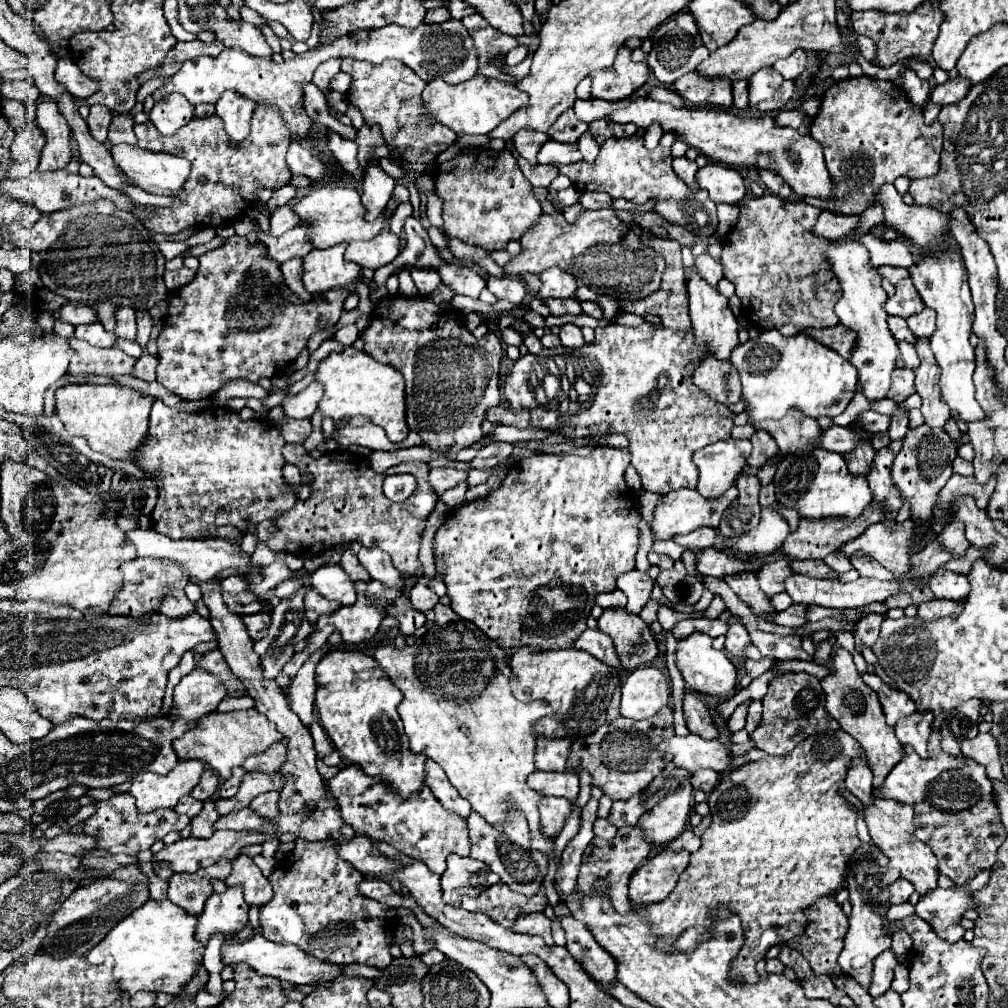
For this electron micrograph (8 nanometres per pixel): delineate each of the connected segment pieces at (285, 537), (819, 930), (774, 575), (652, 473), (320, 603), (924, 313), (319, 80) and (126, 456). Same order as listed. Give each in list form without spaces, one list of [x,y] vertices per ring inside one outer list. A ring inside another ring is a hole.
[[[285,444],[283,456],[299,470],[313,474],[313,492],[309,500],[299,500],[287,514],[283,514],[283,518],[275,518],[275,522],[263,522],[263,526],[257,526],[257,542],[267,544],[273,552],[287,552],[303,558],[309,558],[309,554],[323,554],[325,550],[341,546],[341,542],[359,542],[363,548],[385,550],[401,574],[417,574],[423,568],[419,562],[419,546],[431,506],[423,504],[425,500],[419,500],[419,494],[431,492],[427,484],[427,464],[405,462],[379,474],[359,454],[327,452],[315,460],[299,444]],[[401,472],[413,474],[417,488],[411,498],[397,504],[383,494],[383,480],[389,474]]]
[[[821,898],[821,902],[817,902],[815,906],[811,906],[807,910],[807,916],[809,916],[807,930],[787,944],[791,948],[799,950],[807,958],[807,962],[811,964],[815,974],[839,974],[841,968],[837,964],[837,956],[843,950],[843,938],[845,938],[845,932],[847,932],[847,926],[849,926],[845,912],[835,902],[835,898]]]
[[[781,558],[781,560],[775,560],[775,562],[769,562],[769,564],[761,566],[761,570],[757,574],[757,580],[759,580],[759,586],[761,586],[761,590],[765,592],[767,598],[773,598],[775,594],[783,592],[783,578],[787,574],[793,574],[789,570],[787,558]]]
[[[643,322],[635,328],[609,324],[595,328],[595,342],[585,344],[579,350],[557,346],[551,350],[543,348],[543,354],[537,356],[521,356],[505,378],[503,394],[511,406],[529,408],[533,428],[547,428],[551,432],[569,436],[627,436],[631,446],[631,462],[641,476],[645,490],[667,494],[677,488],[695,488],[697,468],[691,464],[693,452],[717,440],[729,438],[733,428],[733,412],[725,404],[711,400],[691,380],[705,350],[707,344],[695,342],[693,328],[673,330],[653,322]]]
[[[309,590],[307,596],[305,596],[305,614],[307,618],[315,624],[319,616],[323,614],[329,614],[329,612],[335,612],[339,610],[339,604],[337,602],[327,602],[323,600],[323,596],[319,596],[315,590]]]
[[[925,308],[919,314],[907,318],[907,326],[911,328],[915,338],[931,338],[931,334],[935,332],[935,312],[931,308]]]
[[[329,58],[327,62],[319,64],[319,68],[313,74],[313,82],[319,86],[319,90],[329,90],[329,80],[339,72],[341,58]]]
[[[69,384],[55,392],[55,416],[63,422],[69,434],[85,436],[95,452],[131,464],[137,462],[135,454],[145,444],[151,406],[153,398],[143,398],[125,386]]]

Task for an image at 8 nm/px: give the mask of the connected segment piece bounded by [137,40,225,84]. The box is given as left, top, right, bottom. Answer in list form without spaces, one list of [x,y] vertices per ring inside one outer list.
[[[191,40],[191,42],[177,42],[175,48],[165,56],[163,64],[157,66],[157,68],[151,68],[151,70],[145,70],[143,74],[139,74],[139,84],[155,78],[157,76],[173,76],[179,66],[185,62],[185,60],[191,60],[191,58],[197,58],[197,56],[219,56],[223,52],[223,42],[215,40],[211,44],[207,42],[201,42],[201,40]]]

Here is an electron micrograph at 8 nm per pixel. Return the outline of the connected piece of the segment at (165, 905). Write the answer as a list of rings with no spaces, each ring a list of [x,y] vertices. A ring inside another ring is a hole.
[[[147,900],[143,906],[121,918],[111,932],[89,950],[85,956],[89,964],[101,964],[109,956],[115,960],[113,976],[117,990],[135,994],[139,990],[177,994],[183,984],[191,980],[203,958],[203,946],[193,938],[197,918],[179,910],[169,900]]]

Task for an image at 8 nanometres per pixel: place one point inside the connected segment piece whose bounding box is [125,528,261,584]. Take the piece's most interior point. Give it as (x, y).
(202, 560)

